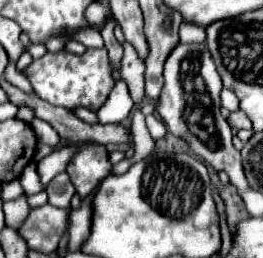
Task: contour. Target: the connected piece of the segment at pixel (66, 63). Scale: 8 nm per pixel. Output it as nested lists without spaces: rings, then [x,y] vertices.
[[[87,49],[83,55],[73,53],[45,53],[43,57],[35,59],[27,67],[27,79],[31,81],[35,93],[45,99],[51,105],[61,105],[65,109],[73,107],[87,107],[87,109],[99,109],[113,85],[115,79],[111,75],[111,67],[107,61],[107,49]]]

